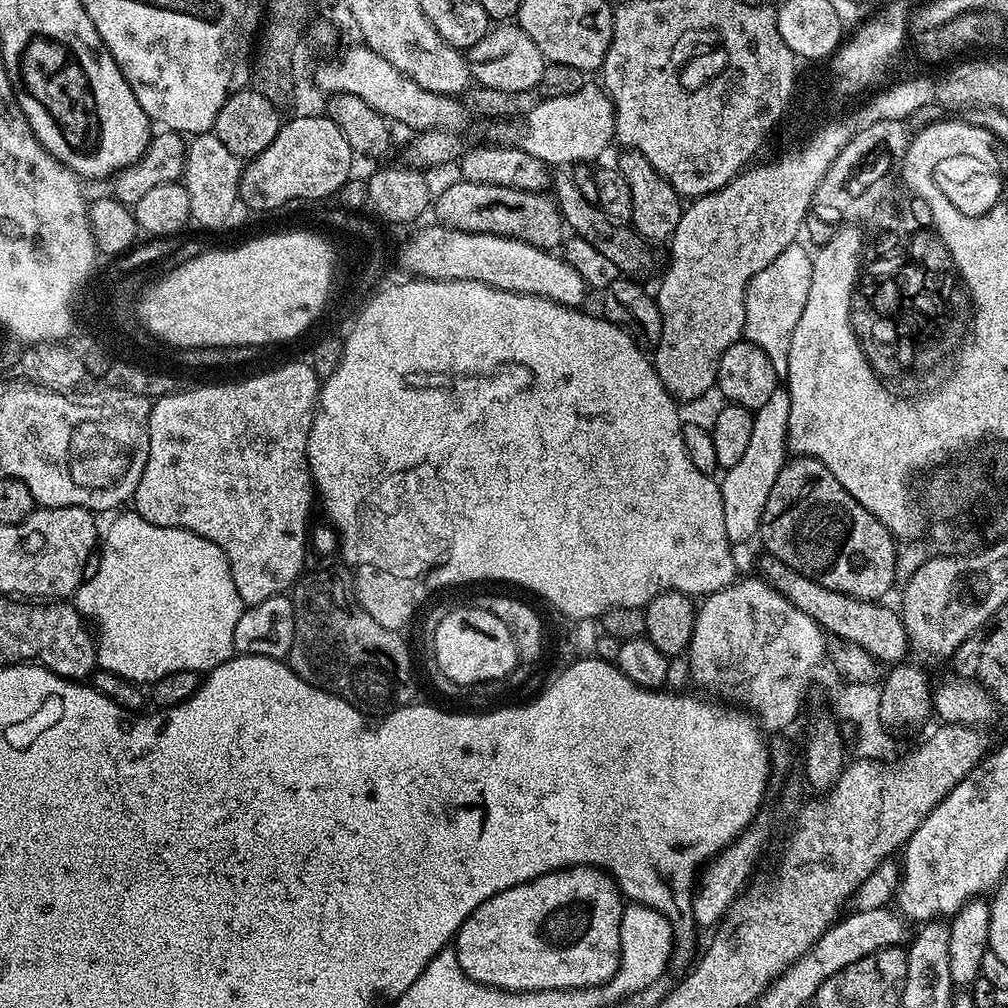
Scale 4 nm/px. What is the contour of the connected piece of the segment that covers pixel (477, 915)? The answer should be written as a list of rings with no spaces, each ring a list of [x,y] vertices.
[[[577,864],[570,868],[558,868],[543,872],[538,878],[527,880],[524,884],[510,886],[510,890],[496,892],[494,898],[482,902],[470,918],[460,927],[454,941],[454,951],[462,970],[471,980],[484,984],[487,988],[502,988],[506,992],[545,992],[546,990],[567,990],[568,988],[598,988],[611,980],[620,965],[620,919],[626,904],[622,899],[620,887],[603,868],[591,864]]]

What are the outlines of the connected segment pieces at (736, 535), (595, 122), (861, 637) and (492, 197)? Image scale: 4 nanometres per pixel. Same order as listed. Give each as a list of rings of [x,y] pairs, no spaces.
[[[778,388],[766,405],[755,409],[750,432],[750,443],[737,465],[728,468],[720,480],[726,534],[733,544],[746,542],[759,533],[761,516],[768,507],[774,482],[788,460],[788,432],[790,398],[787,389]]]
[[[585,83],[582,90],[578,90],[569,96],[549,96],[541,99],[536,107],[532,108],[526,116],[528,125],[524,128],[518,140],[519,147],[525,148],[530,154],[542,158],[549,166],[583,165],[590,160],[596,160],[608,148],[608,143],[613,143],[616,135],[616,112],[612,109],[612,100],[608,97],[603,87]]]
[[[765,555],[764,572],[768,583],[774,585],[785,598],[802,614],[814,618],[824,629],[825,633],[832,632],[837,641],[854,644],[866,650],[877,662],[885,662],[888,666],[895,666],[905,659],[910,652],[909,636],[904,628],[901,613],[894,607],[887,608],[887,603],[874,600],[859,600],[853,596],[842,594],[838,590],[830,590],[810,578],[806,574],[798,574],[790,566],[786,566],[778,558]]]
[[[457,179],[455,183],[446,185],[441,190],[440,197],[437,200],[435,197],[434,200],[435,219],[444,227],[459,232],[485,232],[499,236],[513,236],[549,250],[559,249],[565,243],[564,215],[560,212],[560,205],[551,195],[462,179]]]

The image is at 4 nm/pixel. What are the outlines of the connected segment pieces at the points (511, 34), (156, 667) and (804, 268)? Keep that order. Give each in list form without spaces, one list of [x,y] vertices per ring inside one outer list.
[[[502,22],[491,27],[474,47],[467,49],[466,58],[477,85],[514,93],[537,89],[548,63],[534,40],[512,22]]]
[[[128,510],[125,516],[118,517],[109,526],[108,533],[105,536],[103,533],[102,543],[98,548],[98,555],[100,558],[98,571],[94,573],[94,578],[81,583],[80,587],[76,589],[74,603],[81,616],[89,621],[96,620],[97,626],[100,627],[96,658],[99,667],[103,671],[113,672],[127,680],[151,682],[162,678],[166,674],[174,674],[178,670],[190,670],[191,672],[207,674],[212,669],[217,668],[222,662],[232,659],[234,655],[234,626],[238,626],[238,618],[243,614],[246,605],[238,594],[238,586],[234,586],[234,578],[230,574],[230,566],[228,565],[226,554],[218,545],[210,542],[205,536],[194,534],[185,528],[163,528],[157,524],[151,524],[136,515],[135,511]]]
[[[801,243],[791,244],[765,270],[752,276],[747,286],[745,339],[758,345],[770,358],[777,377],[787,377],[789,370],[790,338],[806,306],[813,277],[813,255]]]

